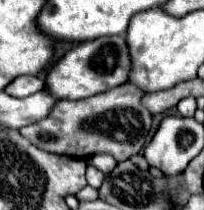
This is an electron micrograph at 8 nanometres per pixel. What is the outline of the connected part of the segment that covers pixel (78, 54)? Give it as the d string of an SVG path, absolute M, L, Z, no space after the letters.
M111 35L99 37L87 43L77 45L63 59L59 59L47 73L45 89L53 93L57 99L85 99L93 97L105 89L113 89L129 81L131 73L131 57L125 43L125 35Z

